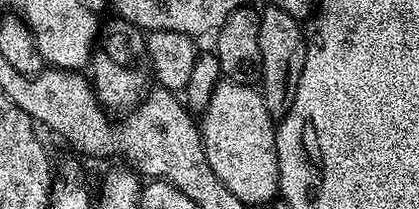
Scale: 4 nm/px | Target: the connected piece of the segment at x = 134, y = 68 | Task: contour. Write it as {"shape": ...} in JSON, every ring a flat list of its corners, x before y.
{"shape":[[112,16,107,21,101,25,92,52,90,81,101,106,109,112,117,110,120,116,124,116,144,101,150,89,148,52,144,48,146,34,139,26,131,26,125,18]]}

